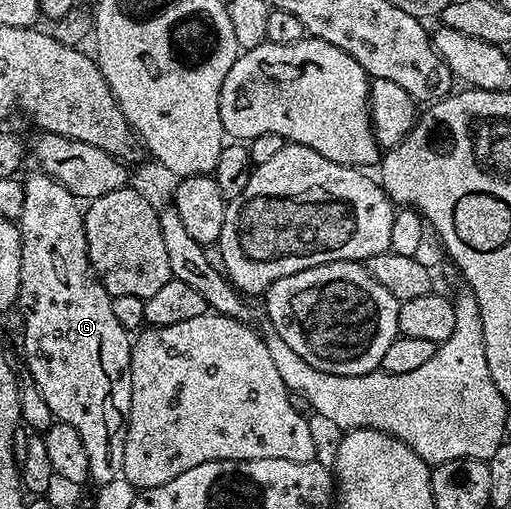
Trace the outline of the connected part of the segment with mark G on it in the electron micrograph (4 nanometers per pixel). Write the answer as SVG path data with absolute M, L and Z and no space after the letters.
M34 170L28 176L22 177L23 189L25 190L25 207L21 218L17 221L21 234L21 286L17 301L18 311L23 311L23 356L27 359L27 368L31 371L30 383L44 396L49 410L54 419L60 424L73 426L77 434L81 434L81 442L85 442L85 451L89 454L89 474L96 485L102 486L120 479L123 471L123 459L125 458L125 434L127 433L127 415L131 405L131 345L132 337L117 322L113 315L111 295L103 288L94 268L91 267L87 239L85 238L85 226L83 225L84 209L80 201L61 182L57 182L51 176L46 176L41 170Z

